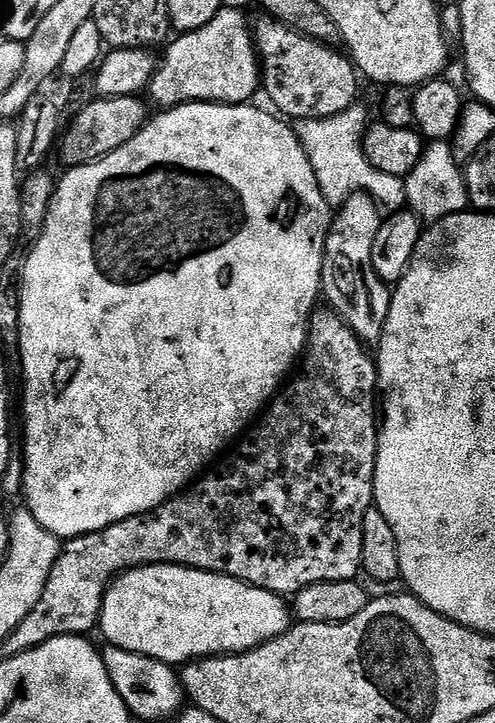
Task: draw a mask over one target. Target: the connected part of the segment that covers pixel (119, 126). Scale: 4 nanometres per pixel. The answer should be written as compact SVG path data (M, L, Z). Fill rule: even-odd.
M140 96L96 98L81 113L67 121L58 144L58 156L60 152L68 168L77 168L83 164L92 164L106 154L126 146L126 142L130 142L130 138L137 136L150 119L149 105L147 103L144 105L142 101Z

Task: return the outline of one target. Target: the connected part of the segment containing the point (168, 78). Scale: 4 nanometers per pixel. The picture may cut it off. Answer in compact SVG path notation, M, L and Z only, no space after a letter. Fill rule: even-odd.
M225 6L221 8L218 14L214 14L214 18L210 18L210 22L206 22L206 26L202 26L202 30L194 30L193 32L185 32L183 34L177 35L175 37L177 40L173 39L171 43L163 49L164 57L161 55L159 57L156 72L152 76L152 80L149 82L146 89L147 95L152 95L151 103L157 104L157 109L167 110L169 108L176 108L179 104L246 104L249 103L253 98L252 95L255 92L259 93L262 88L262 73L260 71L260 57L256 54L256 42L254 39L254 28L248 20L239 12L236 8L231 8L231 6Z

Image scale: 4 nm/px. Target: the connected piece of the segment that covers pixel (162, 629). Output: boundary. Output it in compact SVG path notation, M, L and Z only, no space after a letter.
M145 564L143 568L132 568L129 572L122 572L111 584L108 585L104 593L104 605L100 611L98 621L99 631L104 631L107 643L114 648L121 648L134 654L149 656L155 660L160 660L164 664L173 666L183 666L194 660L202 660L206 656L231 656L238 652L248 652L252 648L262 646L274 638L278 638L283 632L288 631L293 623L294 616L290 611L290 604L285 597L270 590L262 590L258 586L250 586L241 580L235 580L229 576L223 576L217 572L203 572L197 568L184 568L181 564Z

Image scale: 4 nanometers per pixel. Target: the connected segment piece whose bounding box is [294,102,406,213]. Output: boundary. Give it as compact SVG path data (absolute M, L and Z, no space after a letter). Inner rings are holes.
M352 104L342 114L330 118L295 121L296 137L316 170L325 201L331 207L333 204L333 209L338 210L357 193L364 193L371 196L381 209L389 213L399 212L406 204L404 180L394 174L382 174L382 170L375 168L364 153L364 133L368 130L370 117L362 104Z

